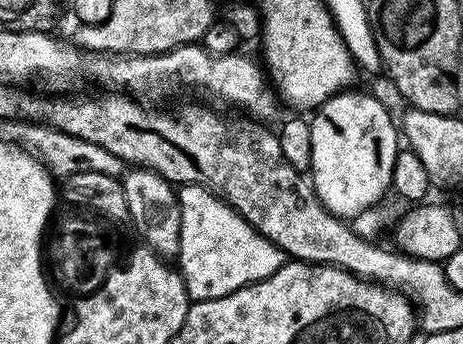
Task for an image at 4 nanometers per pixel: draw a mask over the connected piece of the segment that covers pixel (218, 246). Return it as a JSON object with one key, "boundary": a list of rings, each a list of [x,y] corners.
{"boundary":[[[195,183],[180,186],[178,193],[181,205],[181,249],[177,267],[191,300],[225,297],[246,283],[256,283],[277,273],[281,265],[279,247],[257,233],[257,229],[244,221],[228,203]]]}

